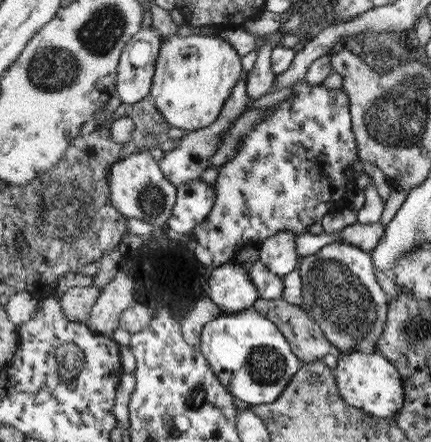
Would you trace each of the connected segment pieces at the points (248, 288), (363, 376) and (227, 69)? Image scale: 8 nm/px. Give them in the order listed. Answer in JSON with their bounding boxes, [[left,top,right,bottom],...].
[[208,261,259,314],[333,351,405,419],[149,31,242,133]]

